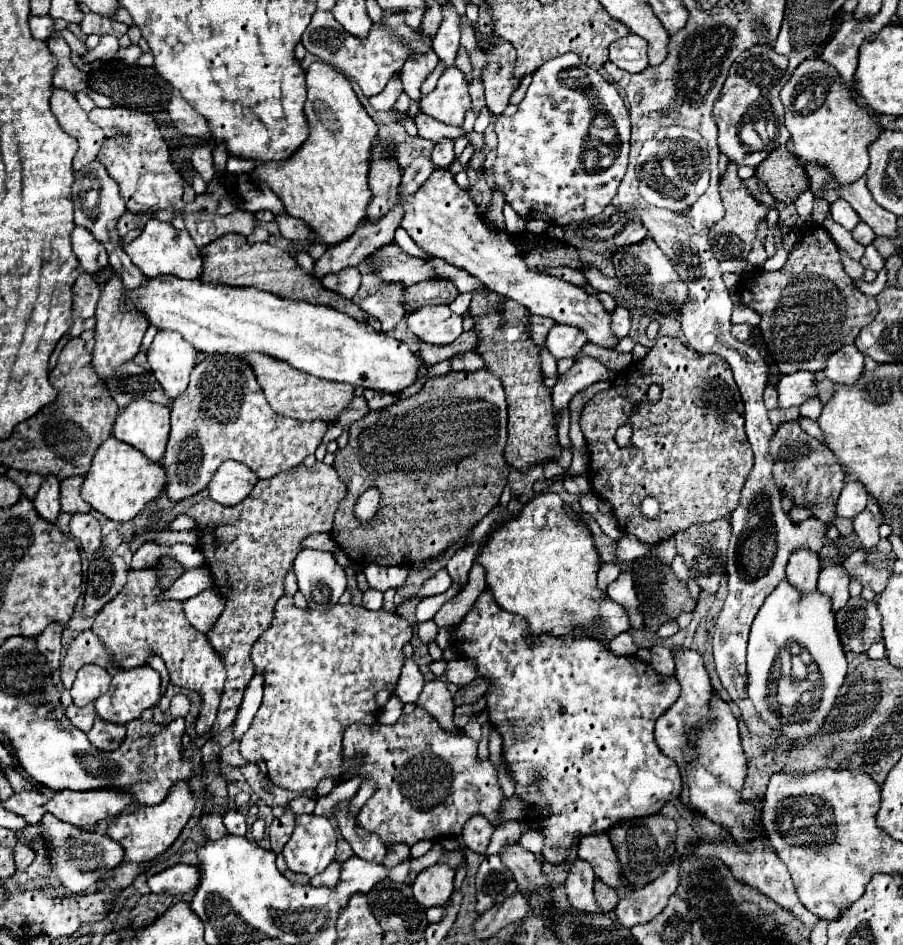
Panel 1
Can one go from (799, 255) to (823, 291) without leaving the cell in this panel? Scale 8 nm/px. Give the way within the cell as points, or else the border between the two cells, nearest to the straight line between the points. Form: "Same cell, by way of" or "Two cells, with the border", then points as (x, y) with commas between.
Same cell, by way of (794, 262), (799, 276)

